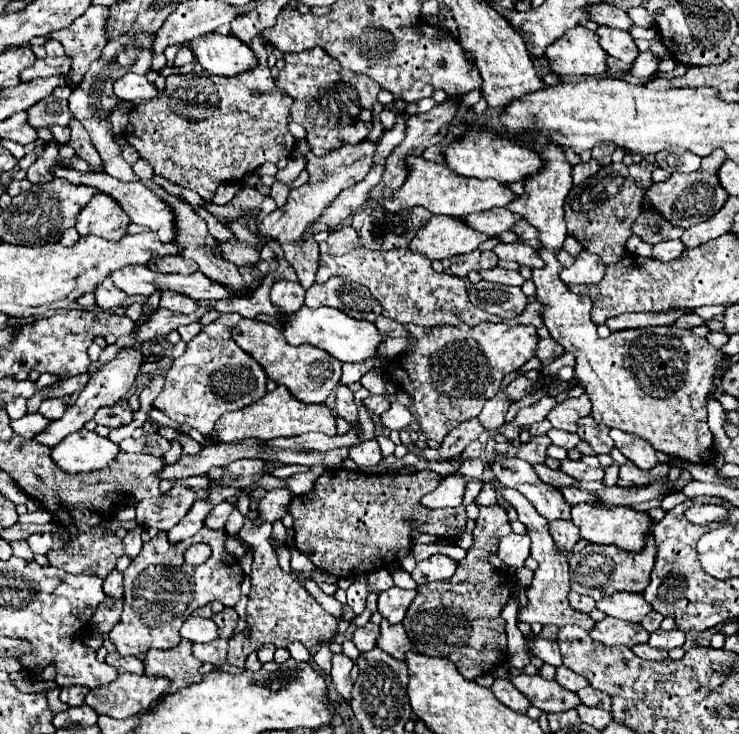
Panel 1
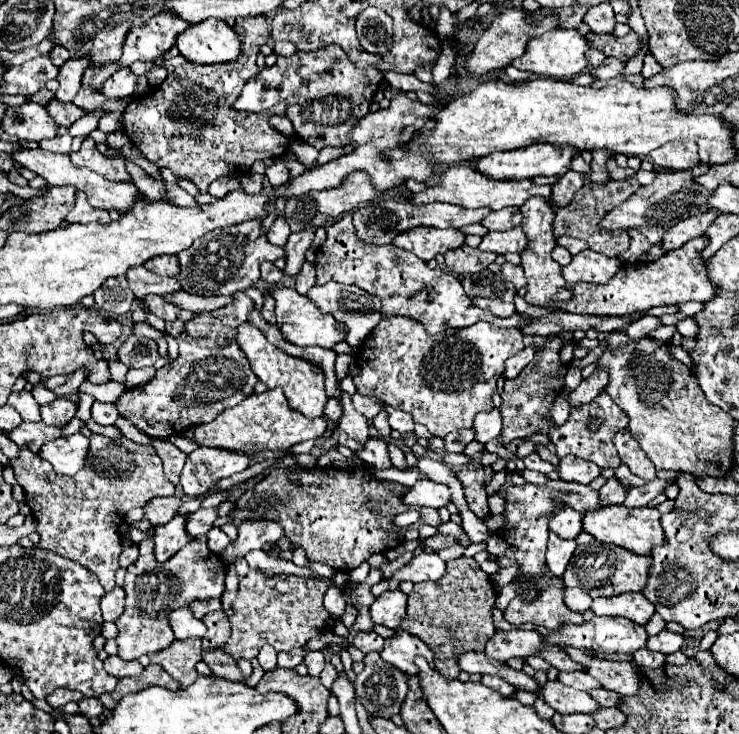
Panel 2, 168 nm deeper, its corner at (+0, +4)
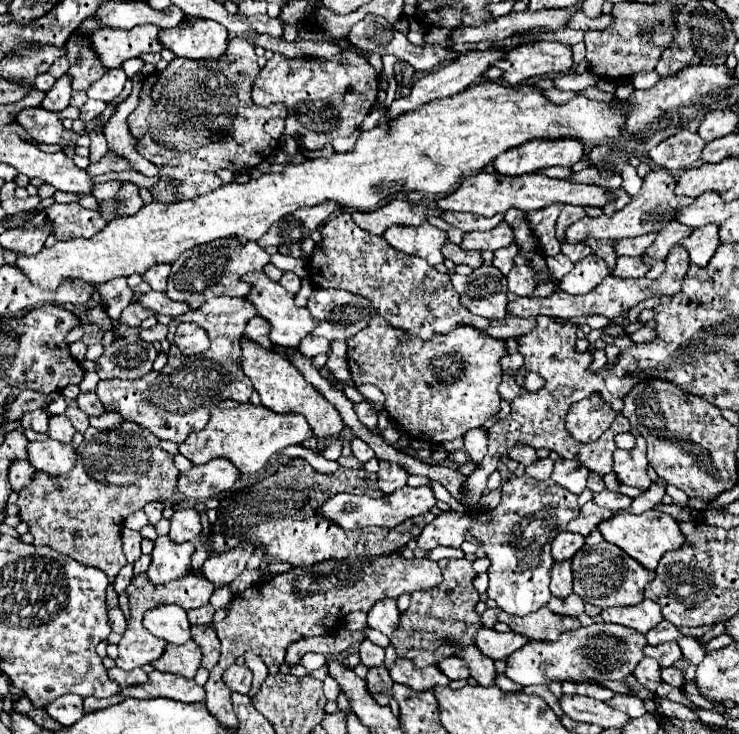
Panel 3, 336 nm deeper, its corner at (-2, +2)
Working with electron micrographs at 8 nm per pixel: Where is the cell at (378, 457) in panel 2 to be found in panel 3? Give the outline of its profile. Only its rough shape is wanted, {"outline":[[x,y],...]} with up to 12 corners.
{"outline":[[380,461],[378,489],[384,495],[404,487],[408,473]]}

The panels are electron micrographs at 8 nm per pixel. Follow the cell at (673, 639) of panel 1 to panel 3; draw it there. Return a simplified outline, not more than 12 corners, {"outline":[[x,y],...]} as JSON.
{"outline":[[676,641],[646,645],[644,655],[660,667],[672,667],[682,659]]}

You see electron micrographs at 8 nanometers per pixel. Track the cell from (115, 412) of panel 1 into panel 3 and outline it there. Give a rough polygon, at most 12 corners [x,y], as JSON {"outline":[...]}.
{"outline":[[80,391],[78,407],[86,415],[104,415],[96,393]]}

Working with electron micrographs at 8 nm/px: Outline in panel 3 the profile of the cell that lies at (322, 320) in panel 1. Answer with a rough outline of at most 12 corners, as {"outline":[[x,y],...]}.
{"outline":[[248,273],[246,299],[270,325],[272,343],[296,349],[318,325],[292,293]]}

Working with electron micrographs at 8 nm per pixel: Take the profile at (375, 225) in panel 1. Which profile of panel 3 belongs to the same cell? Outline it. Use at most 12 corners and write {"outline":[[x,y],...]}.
{"outline":[[392,199],[354,211],[360,229],[382,235],[392,225],[420,225],[440,209]]}

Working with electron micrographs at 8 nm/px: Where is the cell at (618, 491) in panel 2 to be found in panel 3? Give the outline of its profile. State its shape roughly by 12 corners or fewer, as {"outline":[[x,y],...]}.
{"outline":[[588,503],[566,531],[588,537],[598,523],[610,517],[608,509]]}

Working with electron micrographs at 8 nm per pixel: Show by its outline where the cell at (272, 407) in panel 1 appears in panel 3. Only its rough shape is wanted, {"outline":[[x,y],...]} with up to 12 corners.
{"outline":[[220,401],[178,445],[194,465],[224,457],[256,473],[312,437],[302,415]]}

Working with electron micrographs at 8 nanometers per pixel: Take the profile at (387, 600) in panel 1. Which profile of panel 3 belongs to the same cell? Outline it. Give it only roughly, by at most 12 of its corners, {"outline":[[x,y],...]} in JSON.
{"outline":[[378,601],[368,611],[368,625],[390,633],[400,623],[396,601]]}

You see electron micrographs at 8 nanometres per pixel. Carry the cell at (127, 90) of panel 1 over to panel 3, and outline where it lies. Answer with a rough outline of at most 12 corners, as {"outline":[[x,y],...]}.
{"outline":[[110,69],[86,91],[90,99],[110,103],[122,93],[126,73]]}

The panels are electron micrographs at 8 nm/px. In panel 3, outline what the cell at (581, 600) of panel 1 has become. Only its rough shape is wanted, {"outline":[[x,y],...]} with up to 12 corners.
{"outline":[[570,595],[566,599],[552,597],[548,609],[558,615],[578,617],[584,613],[580,597]]}

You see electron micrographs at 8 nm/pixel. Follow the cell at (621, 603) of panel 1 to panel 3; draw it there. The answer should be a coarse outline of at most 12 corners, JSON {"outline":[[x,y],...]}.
{"outline":[[644,599],[634,607],[604,609],[604,623],[648,633],[662,621],[660,607]]}

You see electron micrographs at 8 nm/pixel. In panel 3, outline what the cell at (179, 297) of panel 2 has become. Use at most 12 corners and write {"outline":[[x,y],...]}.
{"outline":[[150,291],[136,299],[156,315],[178,317],[188,305],[172,301],[166,293]]}

